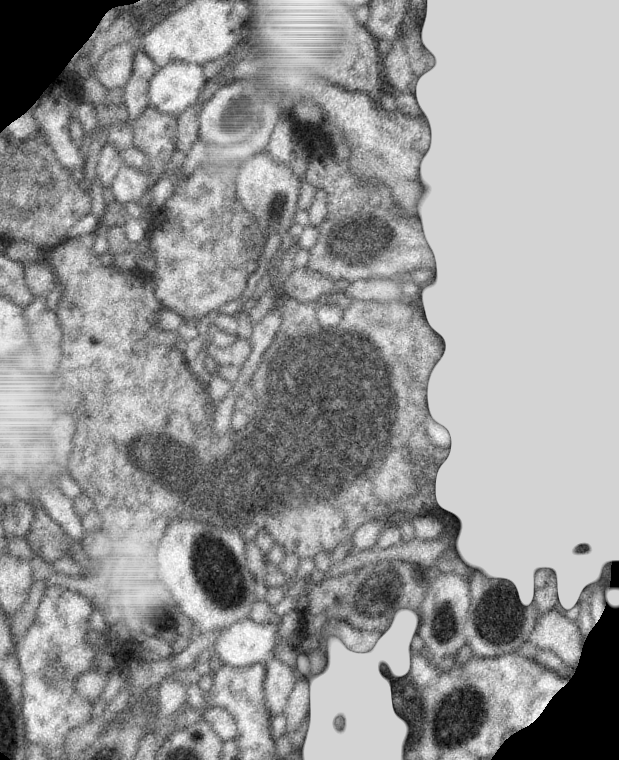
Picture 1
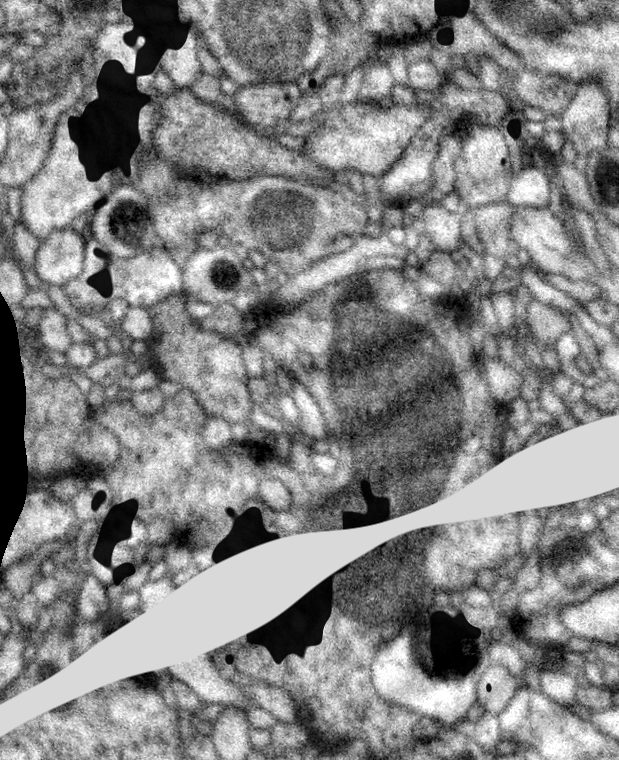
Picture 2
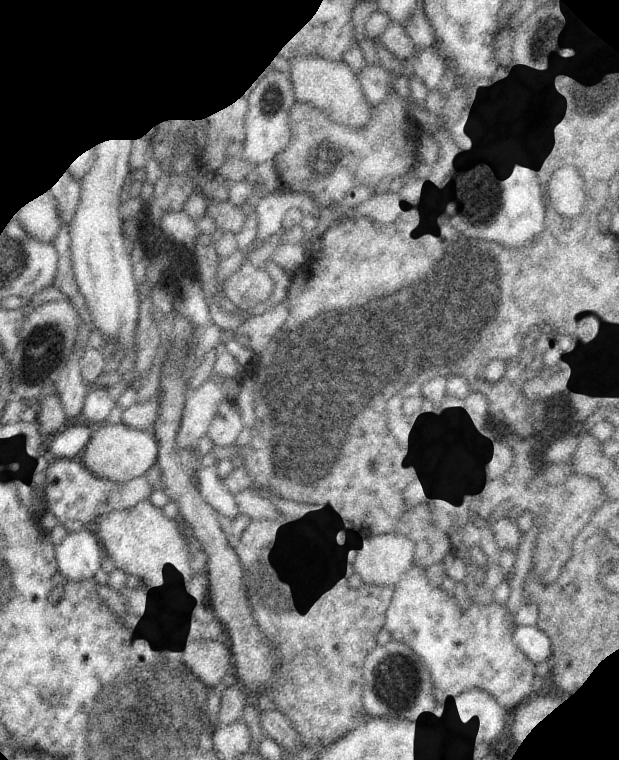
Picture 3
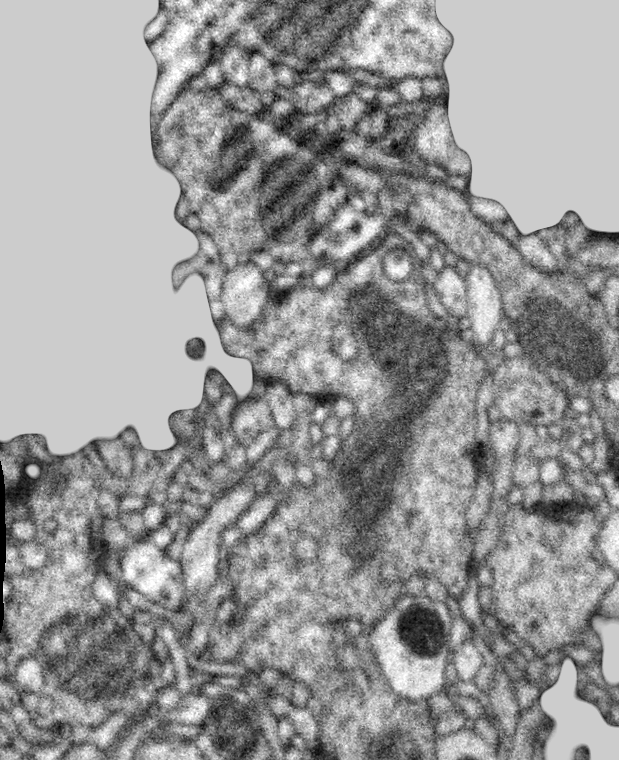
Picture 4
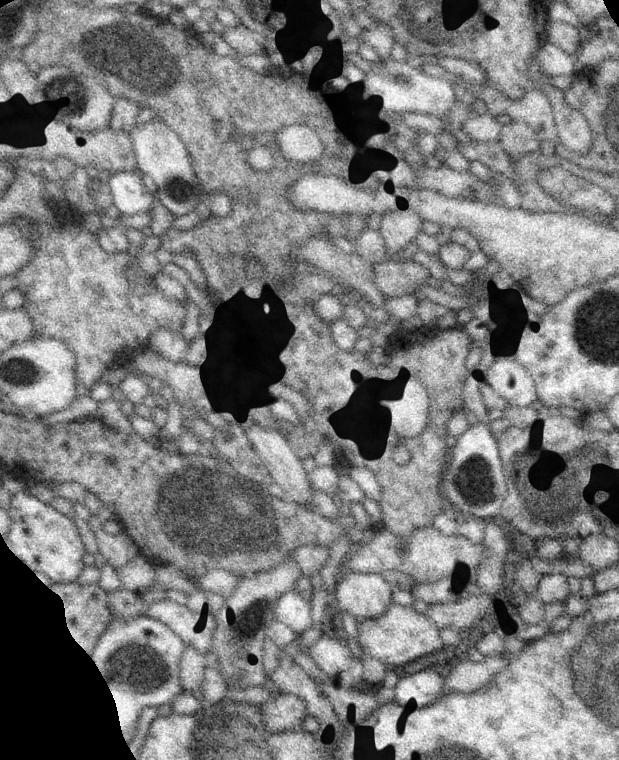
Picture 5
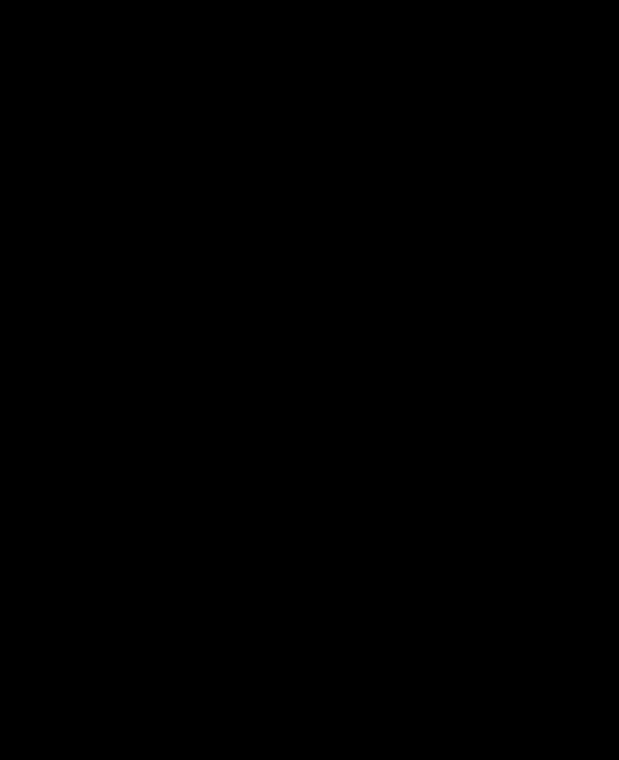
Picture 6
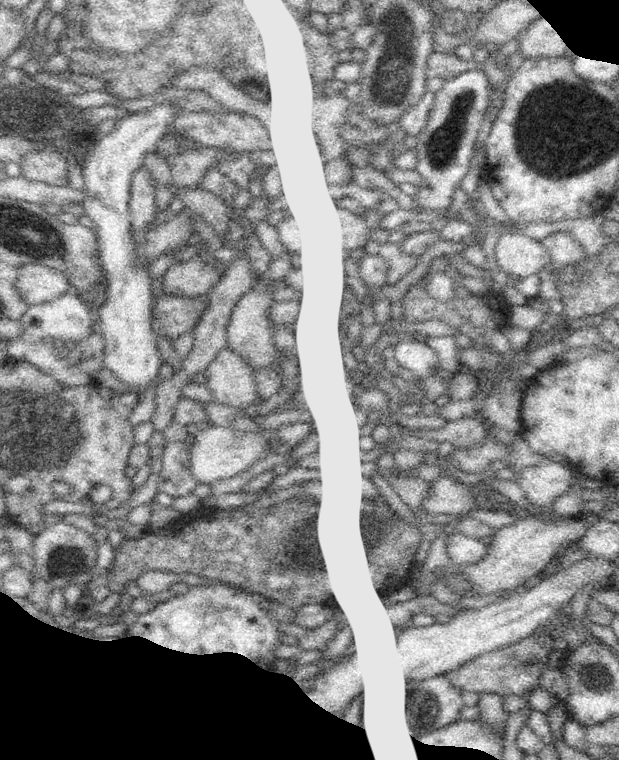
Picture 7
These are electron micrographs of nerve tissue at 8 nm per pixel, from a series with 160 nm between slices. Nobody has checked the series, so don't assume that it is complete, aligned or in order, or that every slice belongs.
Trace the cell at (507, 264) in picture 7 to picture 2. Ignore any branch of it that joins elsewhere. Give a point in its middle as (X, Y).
(211, 275)

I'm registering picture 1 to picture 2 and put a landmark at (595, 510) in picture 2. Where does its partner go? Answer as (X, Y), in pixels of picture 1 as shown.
(433, 568)

